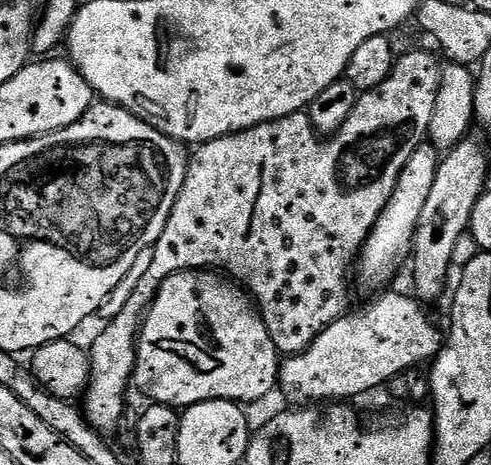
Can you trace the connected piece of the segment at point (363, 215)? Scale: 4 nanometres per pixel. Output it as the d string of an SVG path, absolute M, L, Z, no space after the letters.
M418 50L400 57L394 63L387 82L383 82L378 88L373 88L369 92L360 93L357 97L355 110L351 110L347 122L343 122L343 126L339 126L339 130L328 138L322 139L313 129L308 111L302 110L290 116L272 120L269 124L260 124L242 132L232 132L230 136L220 136L214 140L208 140L205 144L198 144L192 149L187 174L183 182L183 191L179 194L179 198L175 198L171 218L167 218L167 226L163 226L163 234L159 234L157 243L151 249L153 253L151 267L147 270L147 274L143 274L139 286L135 286L131 298L127 298L123 310L119 310L119 314L115 314L115 318L104 325L105 329L93 340L93 348L88 349L89 360L92 364L92 379L83 393L83 401L85 400L83 411L90 426L102 434L110 434L109 432L115 431L120 426L121 419L125 416L125 391L128 390L129 384L131 388L131 381L137 370L137 335L141 332L141 321L144 320L146 312L152 306L153 299L163 286L163 282L167 282L167 278L171 278L177 272L217 269L232 277L253 297L261 317L265 320L267 330L275 342L278 353L284 354L286 357L307 350L307 346L311 346L311 342L315 342L315 338L319 338L319 334L323 334L323 330L327 330L327 326L331 326L331 322L346 315L348 308L345 307L349 304L349 280L351 284L351 273L354 271L355 261L360 257L361 247L365 245L365 240L371 234L379 214L383 214L391 194L395 194L395 186L399 182L399 174L403 174L403 166L407 166L411 154L415 154L418 146L426 143L431 118L435 114L435 102L441 85L443 64L442 61L437 61L431 53L425 51Z

